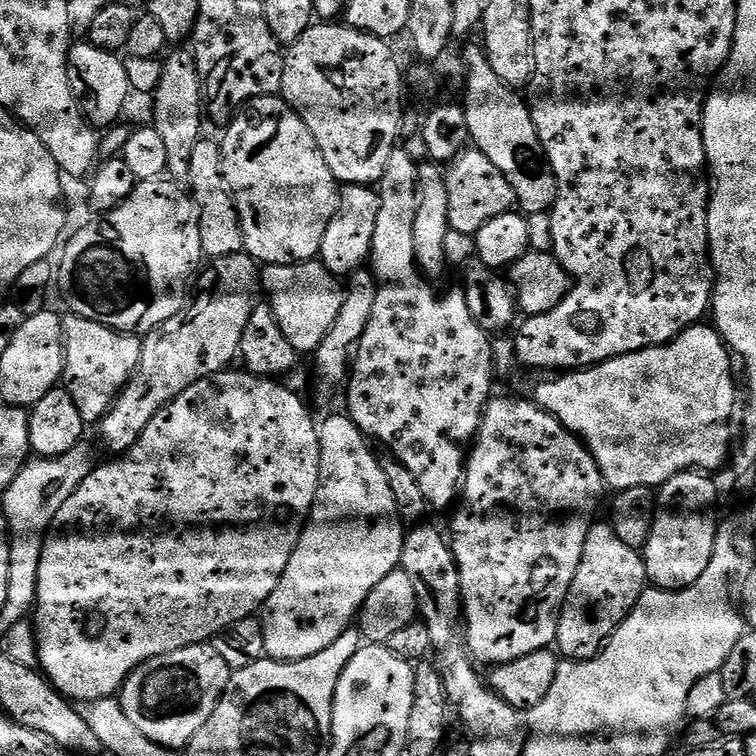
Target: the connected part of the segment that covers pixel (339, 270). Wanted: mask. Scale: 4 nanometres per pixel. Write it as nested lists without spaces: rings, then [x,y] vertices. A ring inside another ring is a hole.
[[[345,184],[340,188],[340,201],[330,226],[322,237],[319,263],[331,270],[337,278],[347,278],[361,271],[369,263],[374,242],[374,226],[378,226],[380,194],[367,184]]]

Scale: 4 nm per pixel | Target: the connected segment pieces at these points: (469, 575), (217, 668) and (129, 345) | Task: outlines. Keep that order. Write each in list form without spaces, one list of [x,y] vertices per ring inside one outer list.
[[[500,396],[489,400],[484,417],[480,423],[480,432],[476,435],[476,439],[470,448],[470,455],[467,457],[464,466],[464,482],[462,485],[462,495],[459,497],[458,503],[455,505],[452,516],[452,536],[450,532],[450,543],[452,546],[452,553],[456,559],[458,566],[458,574],[460,575],[460,595],[462,597],[462,616],[466,621],[466,643],[468,651],[472,653],[472,659],[477,665],[495,666],[498,664],[505,664],[506,662],[514,662],[514,658],[526,658],[526,654],[534,654],[543,648],[551,649],[556,644],[556,627],[560,621],[560,607],[564,604],[566,594],[570,590],[570,586],[574,582],[574,574],[578,574],[578,566],[582,562],[582,550],[586,546],[586,534],[592,528],[594,517],[592,515],[596,512],[596,507],[600,504],[600,495],[606,492],[606,485],[602,474],[598,470],[598,462],[594,462],[594,458],[590,454],[590,450],[582,441],[579,440],[570,430],[566,430],[566,426],[562,426],[562,422],[558,422],[558,418],[554,418],[546,410],[542,410],[538,405],[532,403],[531,399],[524,398],[524,400],[515,400],[512,396]]]
[[[211,643],[186,646],[158,658],[150,658],[138,666],[126,678],[118,699],[126,718],[163,748],[183,750],[206,726],[210,714],[218,706],[234,669],[222,659],[222,654],[212,648]]]
[[[75,314],[63,317],[64,321],[64,378],[63,387],[68,389],[78,414],[82,414],[85,425],[99,425],[100,420],[136,373],[140,361],[141,337],[136,334],[115,332],[93,320]]]

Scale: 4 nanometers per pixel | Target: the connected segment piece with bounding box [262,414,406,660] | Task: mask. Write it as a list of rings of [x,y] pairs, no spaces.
[[[346,414],[330,417],[325,424],[319,425],[319,429],[320,488],[316,491],[316,501],[312,507],[312,513],[308,515],[308,522],[304,525],[304,532],[300,536],[300,541],[296,543],[294,554],[290,558],[290,562],[286,562],[286,570],[282,574],[278,586],[274,586],[274,594],[270,594],[270,598],[264,603],[262,609],[266,656],[269,660],[301,660],[318,654],[318,650],[326,650],[326,646],[330,646],[330,642],[335,642],[347,628],[353,627],[370,590],[374,590],[374,586],[378,586],[378,582],[382,582],[382,578],[386,578],[386,574],[390,574],[400,566],[400,555],[402,554],[406,528],[400,517],[396,515],[394,494],[390,494],[390,482],[386,482],[386,474],[382,470],[377,453],[374,454],[368,449],[370,447],[368,437],[358,430],[358,426]]]

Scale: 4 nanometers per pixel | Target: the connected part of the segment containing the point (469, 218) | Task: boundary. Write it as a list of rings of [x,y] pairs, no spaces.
[[[475,146],[461,152],[447,165],[444,181],[446,182],[446,199],[450,206],[450,229],[458,234],[475,237],[476,232],[482,230],[486,222],[490,222],[490,218],[498,218],[498,214],[506,214],[517,207],[514,190],[510,182],[506,182],[502,170],[498,170],[498,166],[494,166],[494,162],[490,162],[490,158],[486,158],[486,154],[482,154]]]

